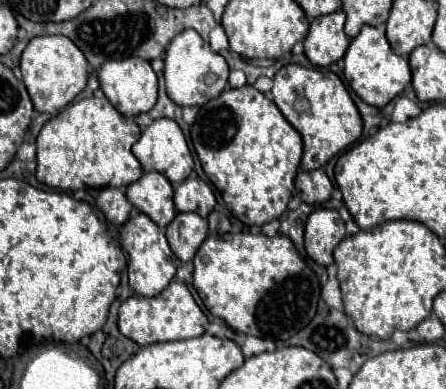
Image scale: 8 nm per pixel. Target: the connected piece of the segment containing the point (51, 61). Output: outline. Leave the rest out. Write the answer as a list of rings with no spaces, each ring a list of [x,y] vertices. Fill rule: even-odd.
[[[65,35],[33,37],[21,55],[19,67],[21,67],[23,83],[33,101],[33,107],[41,113],[51,113],[51,115],[59,113],[67,103],[71,103],[73,97],[85,89],[89,77],[87,71],[89,63],[85,55],[71,39],[65,39]]]

